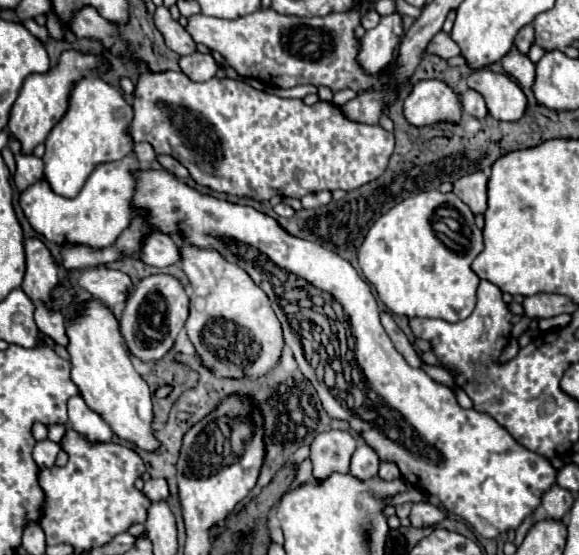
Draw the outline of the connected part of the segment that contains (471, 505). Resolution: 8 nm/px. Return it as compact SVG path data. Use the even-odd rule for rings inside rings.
M163 168L137 170L135 180L137 184L131 206L135 210L143 208L145 214L135 216L133 222L117 238L117 242L113 242L113 246L97 250L85 244L63 244L61 246L63 268L67 268L69 272L83 272L89 268L111 264L121 256L139 256L145 236L153 230L177 236L183 242L189 242L191 246L197 248L217 250L227 262L241 266L251 276L251 280L269 294L273 310L281 323L284 342L293 350L293 356L303 376L309 382L313 382L313 388L321 398L323 410L331 418L349 422L351 430L359 432L361 438L373 450L377 450L381 462L397 464L405 482L409 482L415 488L421 488L431 496L437 496L447 512L465 518L483 538L497 538L507 530L515 530L529 514L533 514L533 510L541 504L541 494L545 494L545 490L549 490L555 484L557 470L551 466L547 458L519 446L511 438L511 434L503 426L499 426L491 416L461 408L447 386L437 384L423 370L411 368L405 362L405 358L397 354L393 342L389 342L389 336L385 334L379 322L377 302L371 294L369 284L357 274L357 270L347 260L315 242L289 234L279 226L275 218L251 206L231 204L227 200L201 194L199 190L177 180ZM313 288L329 292L335 298L335 302L343 306L343 318L339 318L333 310L315 306Z

